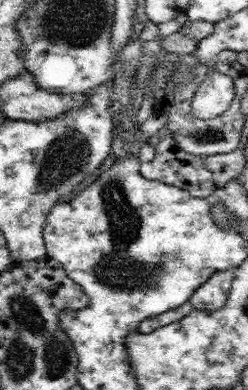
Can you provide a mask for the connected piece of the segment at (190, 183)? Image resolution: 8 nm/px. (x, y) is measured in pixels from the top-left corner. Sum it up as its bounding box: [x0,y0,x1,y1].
[141,132,216,198]

